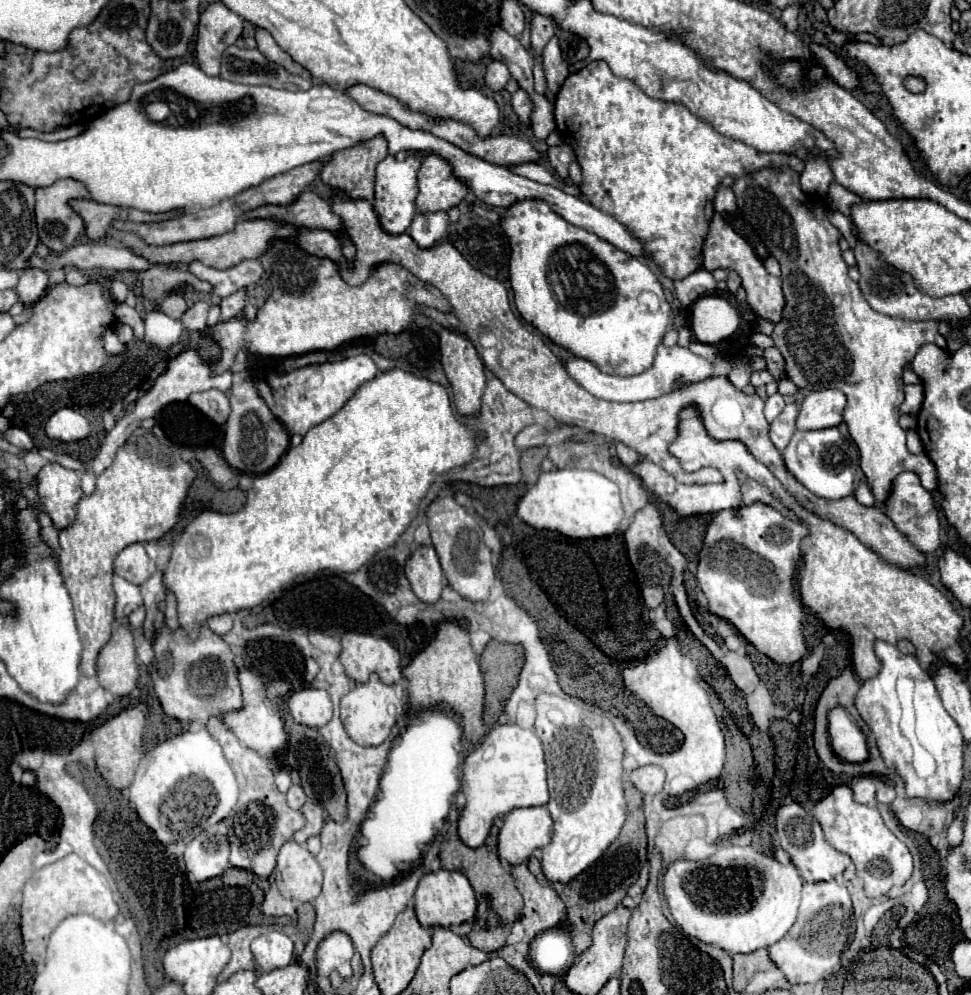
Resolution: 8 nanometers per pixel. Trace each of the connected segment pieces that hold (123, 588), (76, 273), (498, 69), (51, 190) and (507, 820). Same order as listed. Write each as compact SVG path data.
M116 574L114 584L116 584L116 620L124 620L142 604L142 592L138 586L126 582Z
M70 268L68 274L66 274L66 282L72 284L72 286L84 286L84 284L90 282L90 278L88 278L82 270L78 270L78 268Z
M490 62L488 64L486 76L484 76L484 82L486 82L488 90L502 92L508 80L510 80L510 70L508 70L508 66L504 62Z
M58 180L48 188L36 188L36 224L38 224L38 236L40 242L46 244L52 252L60 254L72 246L76 236L82 232L84 222L82 218L68 206L70 198L86 196L84 184L76 180Z
M546 806L516 808L504 816L498 834L498 854L510 866L528 862L536 848L544 848L552 838L552 818Z

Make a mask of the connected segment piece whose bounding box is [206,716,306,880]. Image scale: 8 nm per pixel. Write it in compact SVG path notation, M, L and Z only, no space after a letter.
M212 716L206 728L210 736L214 736L220 742L220 748L226 754L238 784L236 808L230 812L232 814L232 834L228 836L232 844L230 866L254 872L258 878L266 880L274 872L276 856L282 844L292 840L292 834L306 824L304 814L292 810L286 804L286 796L276 790L268 762L256 752L252 752L250 748L244 748L242 744L238 744L236 736L222 724L220 718Z

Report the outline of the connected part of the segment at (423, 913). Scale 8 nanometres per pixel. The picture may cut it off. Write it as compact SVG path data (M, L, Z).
M442 868L438 872L428 872L420 878L416 888L416 916L424 928L458 926L462 922L472 920L474 912L476 912L476 896L468 878L462 872Z

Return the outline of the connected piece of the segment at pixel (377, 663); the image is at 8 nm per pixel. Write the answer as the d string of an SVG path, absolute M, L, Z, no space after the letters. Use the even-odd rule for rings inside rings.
M358 632L344 634L340 662L358 684L366 682L370 672L376 672L384 684L394 684L402 678L400 654L386 638Z

